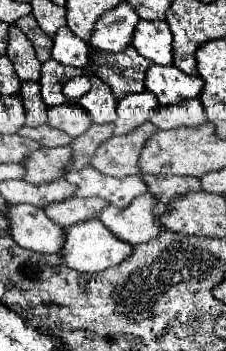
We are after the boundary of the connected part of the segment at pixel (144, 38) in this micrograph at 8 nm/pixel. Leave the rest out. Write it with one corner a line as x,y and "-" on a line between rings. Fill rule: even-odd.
141,20
135,30
135,50
159,66
173,66
171,30
167,22
145,22

